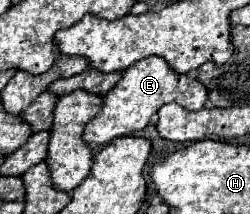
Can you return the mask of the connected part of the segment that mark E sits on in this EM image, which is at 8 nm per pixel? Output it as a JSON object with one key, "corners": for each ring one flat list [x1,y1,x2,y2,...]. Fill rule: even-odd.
{"corners":[[148,56,132,64,124,72,122,80,104,96,104,110,100,116,88,122,88,126,84,128,84,140,88,144,108,144,114,138,128,136,148,126,150,118,158,112,158,108,168,102,178,102,188,110,202,110,206,100,208,90,200,80,190,78,188,74,178,74,176,70,172,72,172,68,160,56]]}

